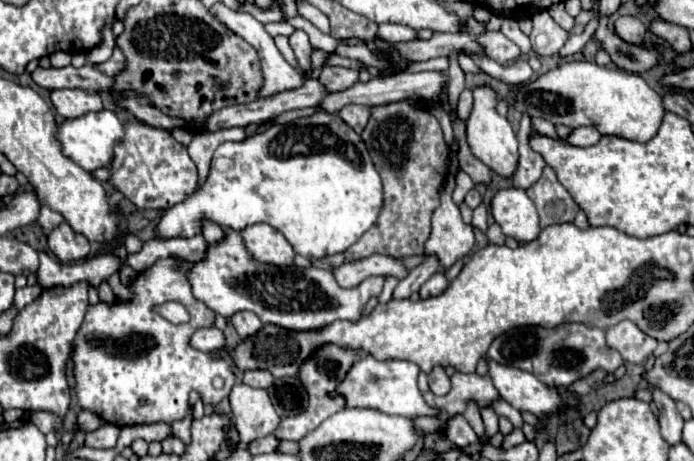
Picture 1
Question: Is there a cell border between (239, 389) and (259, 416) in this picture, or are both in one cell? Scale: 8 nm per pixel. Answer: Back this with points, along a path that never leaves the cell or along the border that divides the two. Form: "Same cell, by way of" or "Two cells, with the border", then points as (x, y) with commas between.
Same cell, by way of (256, 408)

